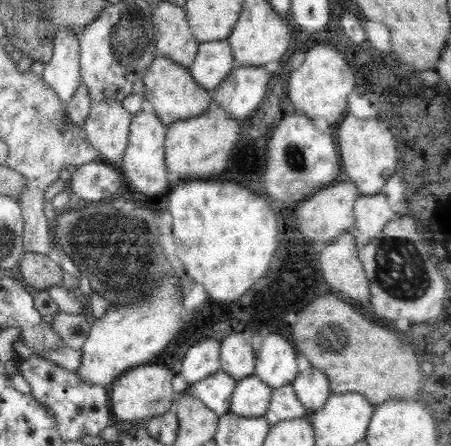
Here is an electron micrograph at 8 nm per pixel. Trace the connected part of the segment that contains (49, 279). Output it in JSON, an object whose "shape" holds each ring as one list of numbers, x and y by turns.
{"shape":[[26,251,21,261,20,273,25,284,32,290,47,290,61,285,64,280,64,271,60,264,46,254]]}

